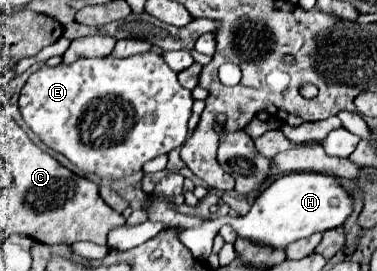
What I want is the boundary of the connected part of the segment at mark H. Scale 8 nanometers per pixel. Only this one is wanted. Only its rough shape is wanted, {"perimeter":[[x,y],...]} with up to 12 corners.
{"perimeter":[[334,177],[272,181],[236,235],[272,249],[340,227],[352,199]]}

